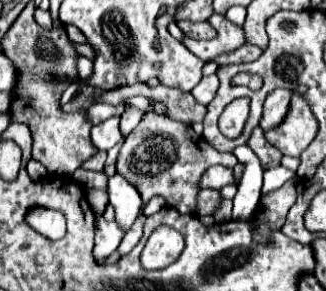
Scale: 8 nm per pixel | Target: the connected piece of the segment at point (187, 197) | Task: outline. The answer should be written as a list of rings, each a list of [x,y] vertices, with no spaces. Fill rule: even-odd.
[[[143,115],[141,123],[125,137],[117,159],[117,173],[137,187],[143,203],[155,195],[163,195],[169,207],[175,207],[181,213],[195,213],[199,179],[213,165],[235,167],[237,159],[233,153],[221,153],[213,149],[189,125],[153,123],[151,115]]]

